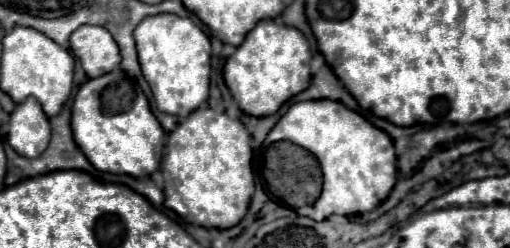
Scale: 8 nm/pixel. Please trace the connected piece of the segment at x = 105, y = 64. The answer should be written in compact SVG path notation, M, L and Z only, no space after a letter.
M81 26L71 34L69 42L89 78L107 74L121 62L117 42L103 26Z

